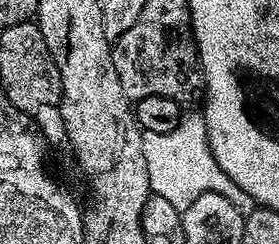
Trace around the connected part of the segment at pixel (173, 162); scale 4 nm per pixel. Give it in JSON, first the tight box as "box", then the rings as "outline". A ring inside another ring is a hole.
{"box":[143,109,257,217],"outline":[[[191,109],[183,116],[183,120],[173,129],[173,133],[149,133],[143,132],[143,148],[145,149],[145,165],[149,165],[149,185],[152,195],[165,197],[173,209],[180,213],[187,211],[197,197],[205,193],[217,193],[217,197],[225,197],[237,213],[246,217],[253,213],[257,206],[255,199],[227,176],[227,171],[217,165],[213,153],[209,149],[207,130],[202,114],[198,110]]]}

